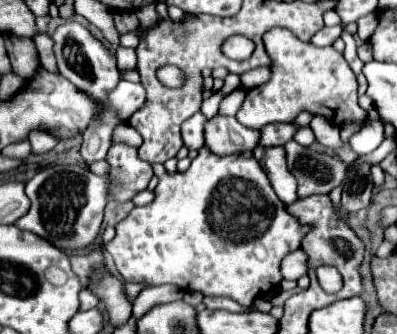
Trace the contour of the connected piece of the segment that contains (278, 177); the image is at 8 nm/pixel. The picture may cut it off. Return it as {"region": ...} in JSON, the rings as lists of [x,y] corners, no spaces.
{"region":[[[255,147],[253,149],[255,159],[259,161],[259,165],[265,169],[277,197],[287,205],[293,203],[297,199],[297,181],[295,177],[289,173],[287,163],[285,163],[285,151],[283,147]]]}

